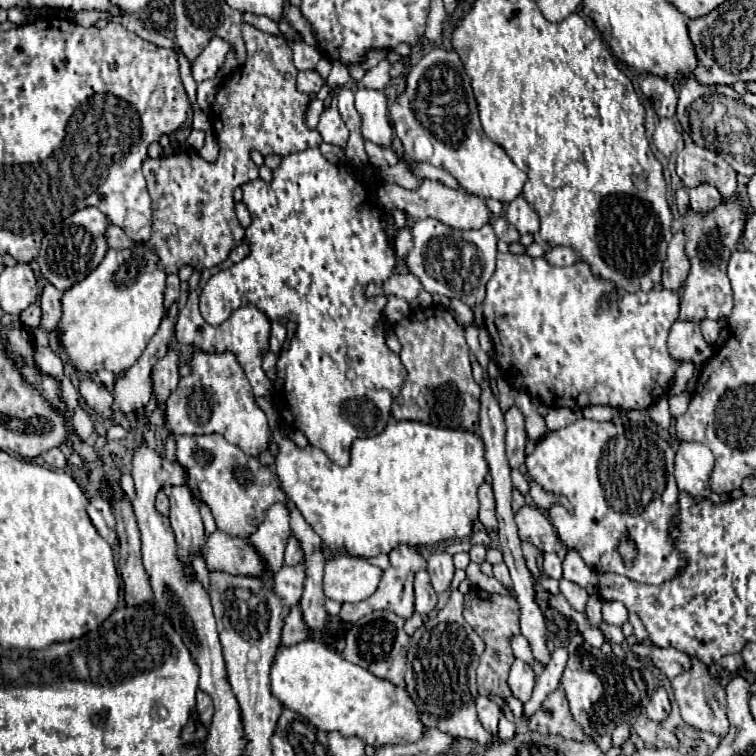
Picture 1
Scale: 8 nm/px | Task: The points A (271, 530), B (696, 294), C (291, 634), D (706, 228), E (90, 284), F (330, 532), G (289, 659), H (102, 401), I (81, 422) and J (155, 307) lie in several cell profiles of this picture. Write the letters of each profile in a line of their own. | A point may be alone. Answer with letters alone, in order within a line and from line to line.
A
B D
C
E J
F
G
H
I

